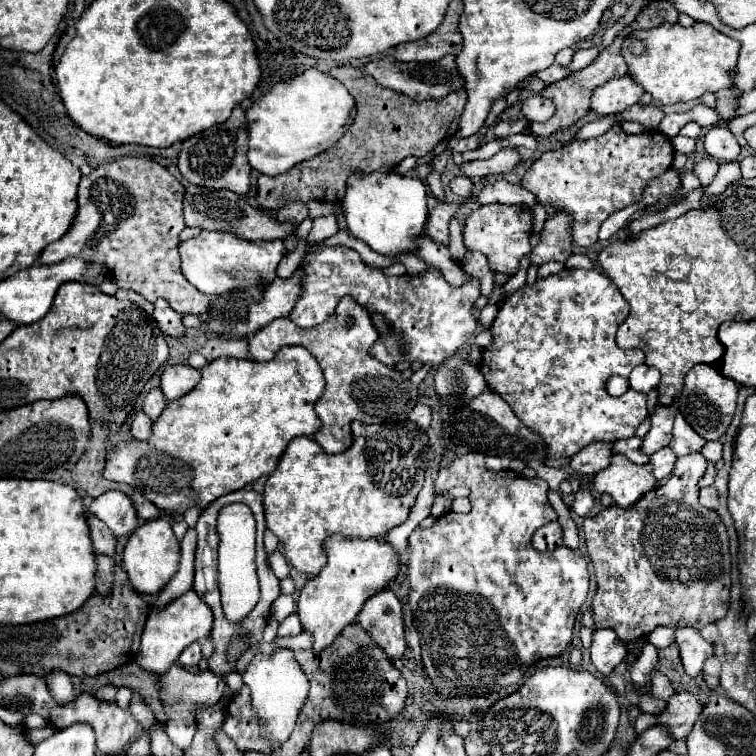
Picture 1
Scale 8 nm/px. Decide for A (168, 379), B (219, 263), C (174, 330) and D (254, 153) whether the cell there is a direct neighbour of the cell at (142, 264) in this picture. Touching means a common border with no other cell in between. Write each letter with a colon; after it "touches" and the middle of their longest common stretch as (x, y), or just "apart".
A: apart
B: touches (185, 276)
C: touches (168, 303)
D: apart

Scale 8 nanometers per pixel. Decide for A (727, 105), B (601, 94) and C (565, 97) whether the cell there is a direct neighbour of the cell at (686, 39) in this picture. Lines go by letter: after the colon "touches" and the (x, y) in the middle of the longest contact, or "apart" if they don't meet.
A: touches (722, 89)
B: touches (636, 83)
C: touches (624, 62)

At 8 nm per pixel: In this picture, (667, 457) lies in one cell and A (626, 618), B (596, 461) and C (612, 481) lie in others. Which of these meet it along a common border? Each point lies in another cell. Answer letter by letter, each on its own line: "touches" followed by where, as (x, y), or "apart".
A: touches (673, 467)
B: apart
C: touches (651, 472)

